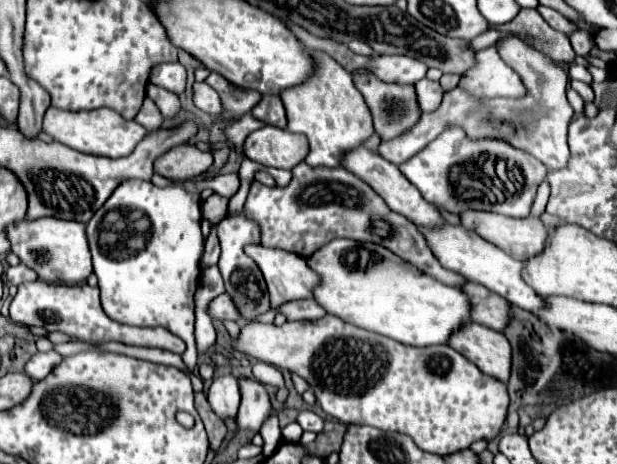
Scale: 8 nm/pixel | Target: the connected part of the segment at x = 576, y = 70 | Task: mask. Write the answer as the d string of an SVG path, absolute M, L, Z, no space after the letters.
M571 63L571 69L569 69L569 77L571 77L571 79L579 79L579 81L585 81L585 83L589 83L589 85L591 85L591 81L593 81L591 73L587 71L587 67L585 67L585 65L579 65L579 63Z

